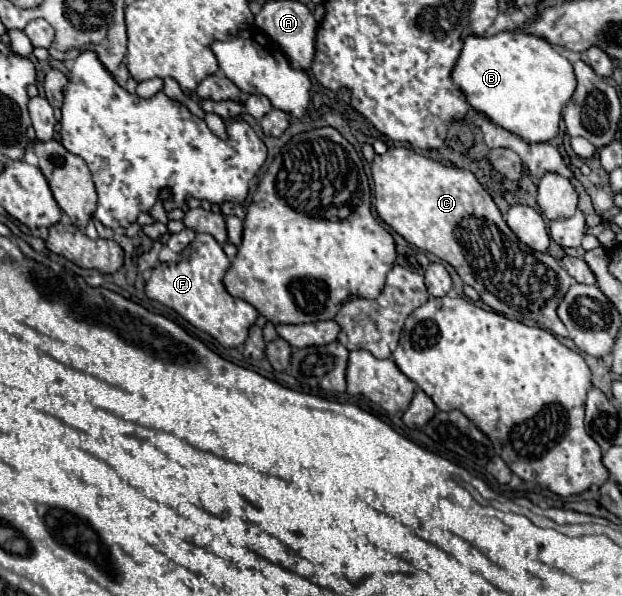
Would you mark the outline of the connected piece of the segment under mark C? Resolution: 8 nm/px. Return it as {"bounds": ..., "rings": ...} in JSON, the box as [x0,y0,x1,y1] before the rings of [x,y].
{"bounds":[371,148,573,336],"rings":[[[389,148],[383,156],[375,156],[371,174],[377,214],[397,234],[419,250],[449,262],[495,312],[511,320],[533,320],[557,336],[567,336],[555,310],[573,278],[553,256],[531,250],[513,234],[473,172],[425,158],[411,148]]]}

